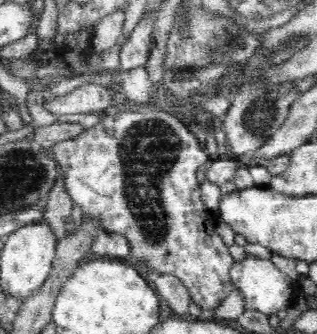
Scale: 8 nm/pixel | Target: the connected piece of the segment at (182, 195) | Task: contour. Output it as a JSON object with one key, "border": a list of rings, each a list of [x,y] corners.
{"border":[[[136,108],[122,112],[118,109],[105,112],[100,124],[96,124],[93,128],[82,132],[80,136],[68,140],[61,140],[58,144],[54,144],[52,146],[52,152],[54,152],[54,158],[59,162],[61,172],[63,172],[64,188],[70,200],[74,203],[74,206],[82,212],[84,221],[97,222],[103,232],[115,232],[126,236],[130,240],[130,243],[132,243],[131,255],[136,258],[136,264],[146,268],[151,276],[158,273],[176,275],[186,285],[194,304],[198,305],[202,310],[216,310],[234,288],[230,272],[235,260],[230,254],[229,247],[222,242],[216,231],[218,221],[216,214],[208,211],[200,199],[200,184],[196,180],[196,172],[199,169],[204,169],[210,163],[211,157],[205,149],[200,147],[198,138],[191,133],[191,130],[192,125],[170,113]]]}

